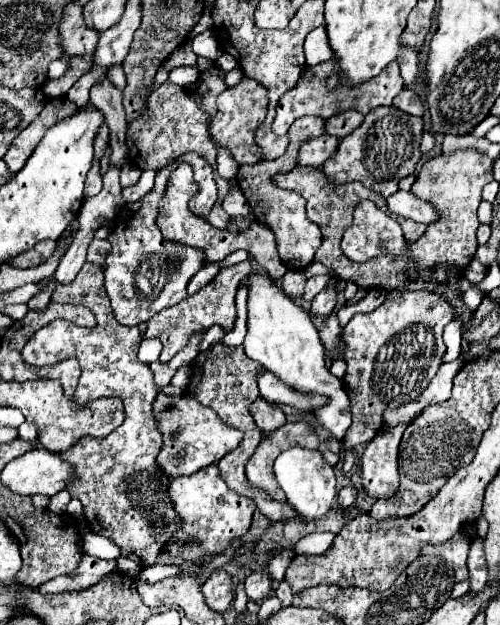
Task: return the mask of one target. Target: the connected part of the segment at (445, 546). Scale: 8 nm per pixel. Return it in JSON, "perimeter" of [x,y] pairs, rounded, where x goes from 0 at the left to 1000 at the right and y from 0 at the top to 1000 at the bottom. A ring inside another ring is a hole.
{"perimeter":[[[922,846],[914,850],[914,856],[882,872],[850,872],[842,888],[878,888],[890,898],[898,898],[898,904],[906,904],[910,910],[910,923],[914,930],[934,926],[934,885],[938,885],[938,872],[942,872],[942,856]]]}

